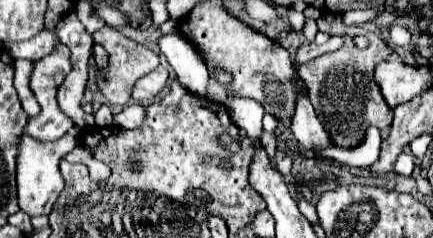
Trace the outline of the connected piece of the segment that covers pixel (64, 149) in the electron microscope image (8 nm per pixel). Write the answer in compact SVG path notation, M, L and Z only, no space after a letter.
M30 135L18 139L18 155L16 155L16 181L18 181L18 205L30 217L34 215L50 215L54 201L58 199L60 191L64 189L64 179L60 175L58 163L60 159L76 147L74 135L64 135L58 141L38 141Z

